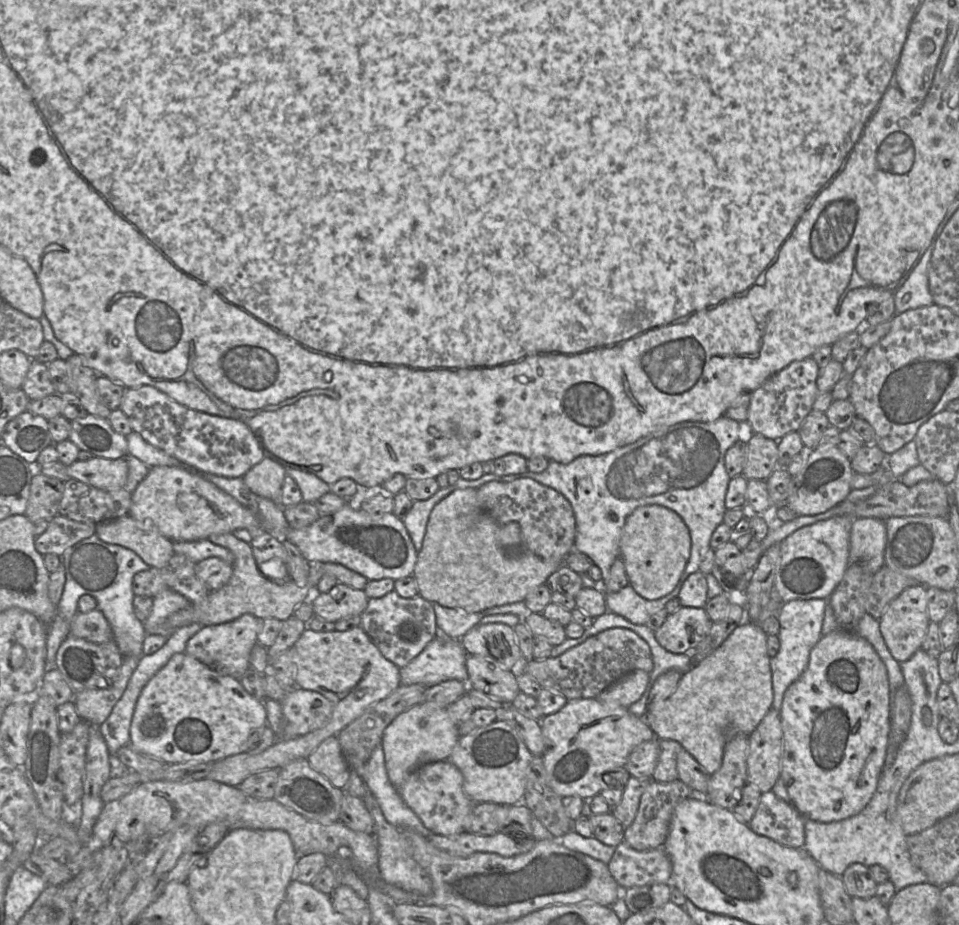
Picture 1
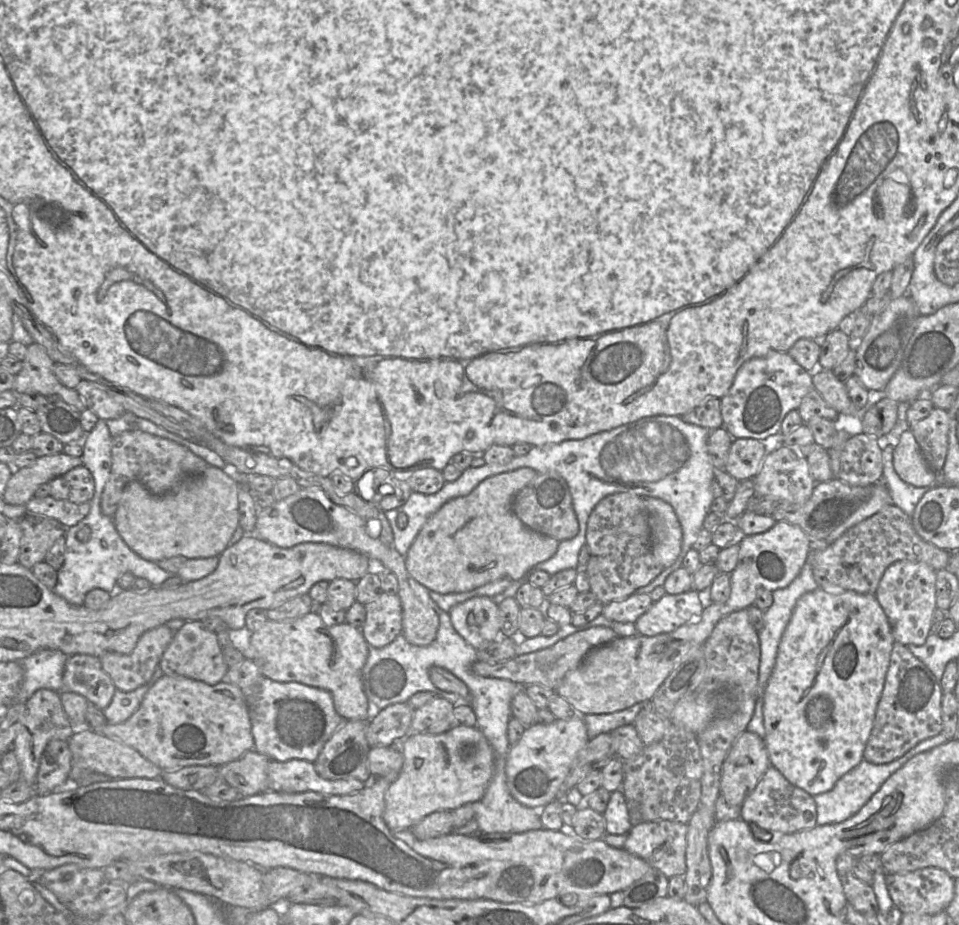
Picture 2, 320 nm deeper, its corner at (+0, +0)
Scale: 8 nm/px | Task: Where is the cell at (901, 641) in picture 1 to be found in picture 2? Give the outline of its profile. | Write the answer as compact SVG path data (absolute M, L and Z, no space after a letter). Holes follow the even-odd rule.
M902 560L886 569L875 596L888 618L895 642L905 646L925 644L937 608L936 578L937 572L923 562Z

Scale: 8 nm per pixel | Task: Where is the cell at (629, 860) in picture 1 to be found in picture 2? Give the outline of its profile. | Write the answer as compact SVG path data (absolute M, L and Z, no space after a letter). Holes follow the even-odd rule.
M656 820L632 826L623 848L645 860L652 870L658 870L666 877L683 876L686 872L686 845L688 824Z

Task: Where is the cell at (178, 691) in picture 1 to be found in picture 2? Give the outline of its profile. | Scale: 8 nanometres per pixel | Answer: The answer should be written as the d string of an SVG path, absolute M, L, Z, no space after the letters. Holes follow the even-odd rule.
M164 674L126 721L93 729L132 746L163 771L192 765L222 765L254 748L243 689L227 680L210 685L185 676Z

